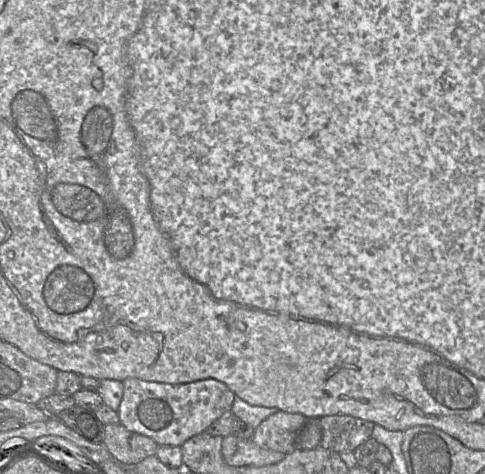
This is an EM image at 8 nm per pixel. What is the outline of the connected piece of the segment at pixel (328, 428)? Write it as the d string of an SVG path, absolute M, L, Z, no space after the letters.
M330 415L319 418L322 432L318 447L336 453L351 452L370 438L374 423L348 415Z

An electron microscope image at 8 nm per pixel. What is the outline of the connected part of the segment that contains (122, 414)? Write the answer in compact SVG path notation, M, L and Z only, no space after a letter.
M126 378L118 409L120 423L129 431L152 438L159 446L180 446L203 433L214 421L231 411L235 394L221 381L203 379L188 383L168 384Z

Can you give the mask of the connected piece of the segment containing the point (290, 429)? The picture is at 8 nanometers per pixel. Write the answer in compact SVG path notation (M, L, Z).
M278 411L260 423L252 442L260 448L287 454L295 448L297 434L306 420L302 414Z

